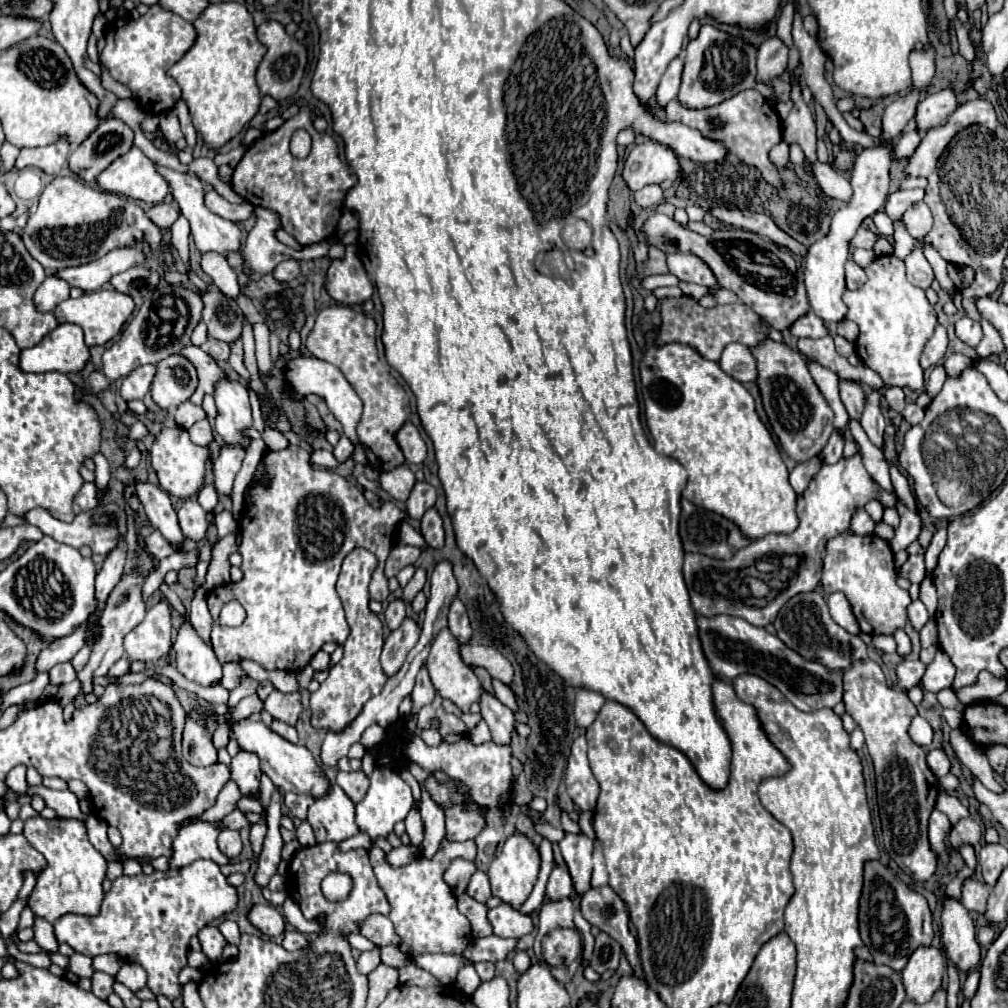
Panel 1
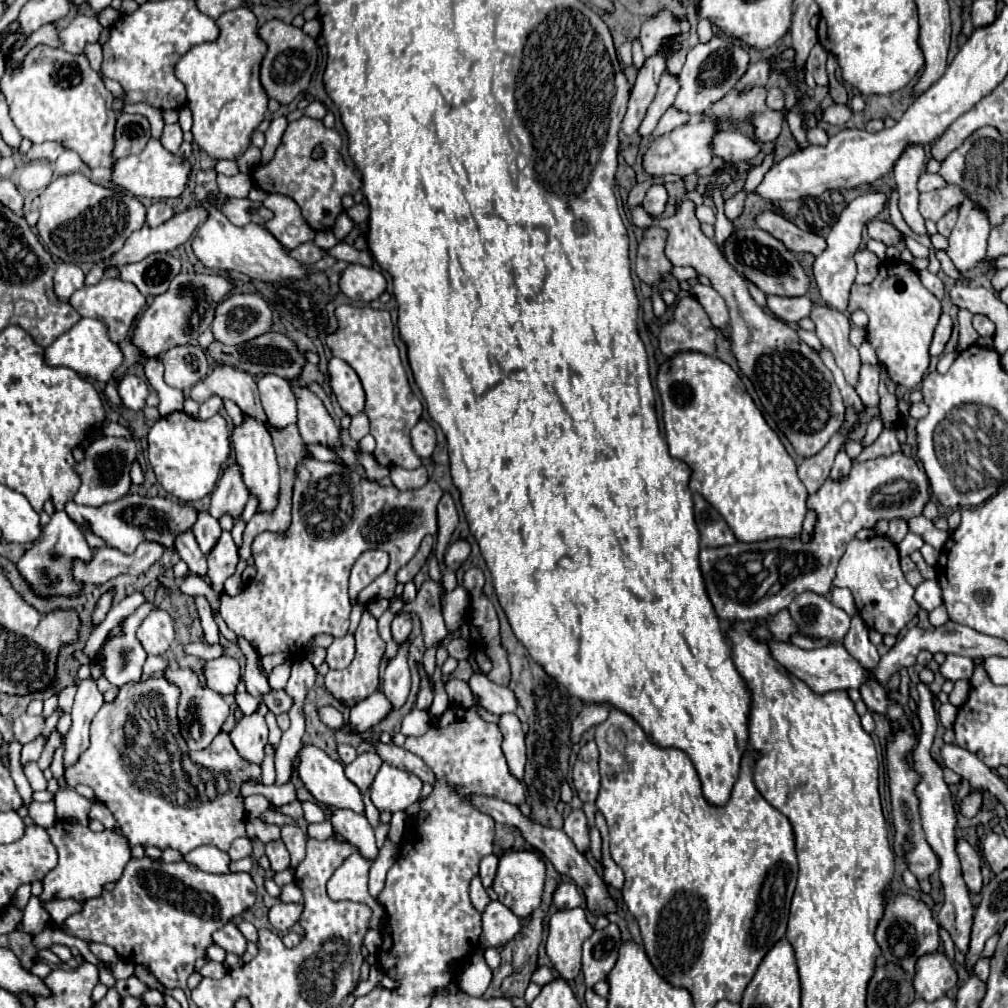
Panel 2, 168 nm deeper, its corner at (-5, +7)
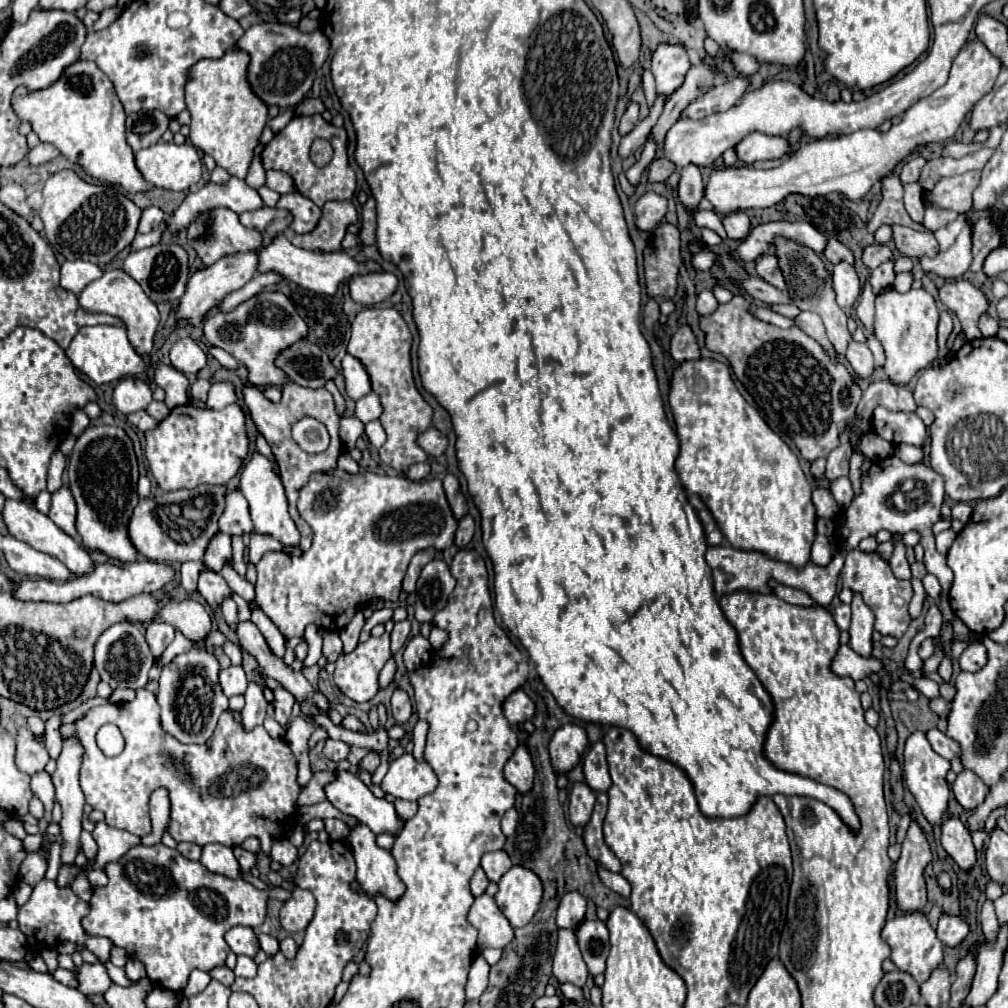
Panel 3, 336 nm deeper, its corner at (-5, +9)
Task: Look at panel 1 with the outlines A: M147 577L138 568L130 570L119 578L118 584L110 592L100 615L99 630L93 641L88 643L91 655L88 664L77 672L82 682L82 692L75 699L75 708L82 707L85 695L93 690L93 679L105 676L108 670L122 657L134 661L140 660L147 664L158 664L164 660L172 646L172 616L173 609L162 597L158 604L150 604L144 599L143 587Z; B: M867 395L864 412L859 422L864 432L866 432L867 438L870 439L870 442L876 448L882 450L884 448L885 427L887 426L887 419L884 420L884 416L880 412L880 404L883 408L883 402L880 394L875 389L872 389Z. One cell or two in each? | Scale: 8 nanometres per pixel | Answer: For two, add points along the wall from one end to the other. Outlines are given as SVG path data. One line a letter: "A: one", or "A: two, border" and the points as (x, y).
A: two, border (148, 605), (141, 620), (123, 638), (122, 644), (126, 655)
B: one

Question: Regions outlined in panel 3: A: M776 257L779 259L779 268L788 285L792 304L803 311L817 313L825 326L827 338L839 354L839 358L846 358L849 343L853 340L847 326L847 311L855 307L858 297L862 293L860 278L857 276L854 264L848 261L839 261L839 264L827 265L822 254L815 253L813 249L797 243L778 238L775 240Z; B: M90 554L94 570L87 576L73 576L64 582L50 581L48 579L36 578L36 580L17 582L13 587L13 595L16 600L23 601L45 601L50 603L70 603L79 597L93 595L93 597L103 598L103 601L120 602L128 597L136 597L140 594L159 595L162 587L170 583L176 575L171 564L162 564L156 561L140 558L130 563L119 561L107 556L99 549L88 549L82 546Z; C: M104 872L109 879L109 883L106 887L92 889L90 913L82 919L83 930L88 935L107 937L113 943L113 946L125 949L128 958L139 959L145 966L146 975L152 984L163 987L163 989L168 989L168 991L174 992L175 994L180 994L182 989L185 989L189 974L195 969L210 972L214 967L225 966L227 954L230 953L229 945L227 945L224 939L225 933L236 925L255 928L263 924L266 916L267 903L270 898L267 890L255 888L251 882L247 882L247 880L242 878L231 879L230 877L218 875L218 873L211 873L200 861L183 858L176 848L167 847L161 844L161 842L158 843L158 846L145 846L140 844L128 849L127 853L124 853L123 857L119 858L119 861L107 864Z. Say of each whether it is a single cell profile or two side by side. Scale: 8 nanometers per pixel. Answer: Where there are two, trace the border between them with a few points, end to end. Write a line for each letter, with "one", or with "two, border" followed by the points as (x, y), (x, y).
A: two, border (830, 266), (831, 288), (834, 293), (834, 300), (846, 311)
B: two, border (127, 563), (122, 568), (107, 563), (100, 563), (94, 566)
C: one

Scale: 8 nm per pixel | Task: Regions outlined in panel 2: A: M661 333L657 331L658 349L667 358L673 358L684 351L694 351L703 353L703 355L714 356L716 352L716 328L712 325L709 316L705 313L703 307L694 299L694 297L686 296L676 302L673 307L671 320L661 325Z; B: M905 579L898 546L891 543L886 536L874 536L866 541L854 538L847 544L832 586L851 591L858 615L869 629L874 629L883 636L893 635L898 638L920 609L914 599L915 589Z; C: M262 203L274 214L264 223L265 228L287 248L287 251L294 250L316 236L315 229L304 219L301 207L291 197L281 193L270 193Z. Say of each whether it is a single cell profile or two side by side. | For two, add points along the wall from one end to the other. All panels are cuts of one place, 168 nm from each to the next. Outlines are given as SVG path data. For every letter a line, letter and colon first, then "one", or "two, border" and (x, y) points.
A: one
B: one
C: one

